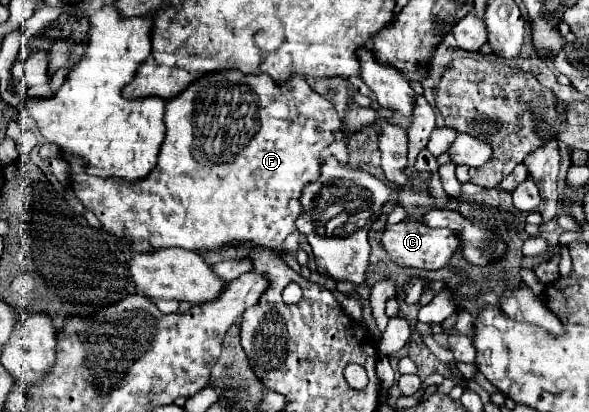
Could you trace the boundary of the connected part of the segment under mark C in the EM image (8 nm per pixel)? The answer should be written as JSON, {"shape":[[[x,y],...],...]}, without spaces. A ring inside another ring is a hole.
{"shape":[[[408,217],[397,225],[387,225],[383,233],[383,247],[389,253],[391,261],[399,267],[415,267],[415,269],[427,269],[437,271],[449,265],[451,257],[457,251],[457,237],[453,231],[447,229],[431,229],[423,223],[422,217]]]}

